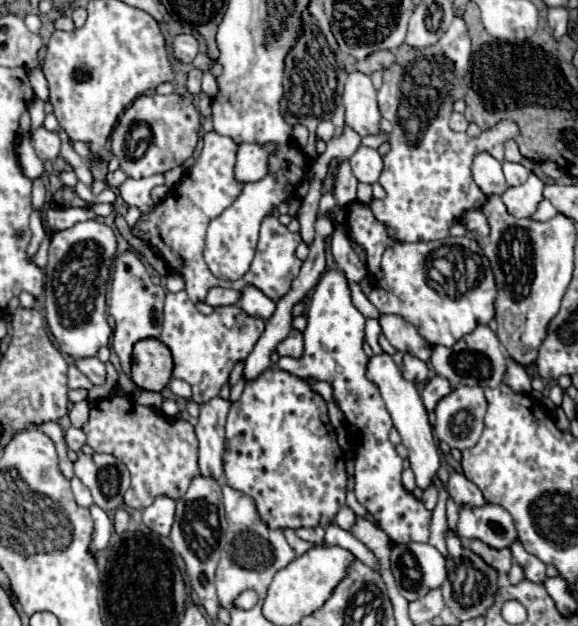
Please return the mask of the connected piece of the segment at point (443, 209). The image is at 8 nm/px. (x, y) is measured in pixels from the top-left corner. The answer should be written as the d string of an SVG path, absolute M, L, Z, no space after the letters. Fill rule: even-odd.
M463 19L453 21L449 31L439 39L439 43L423 49L413 47L399 47L395 51L395 63L383 73L383 87L377 91L377 101L383 119L393 123L393 131L389 135L391 151L383 157L383 173L379 177L379 185L387 191L385 199L373 199L371 209L375 217L389 227L389 235L397 241L435 241L445 239L449 235L451 223L459 221L461 215L469 209L479 209L487 197L479 191L475 181L471 179L471 163L473 157L479 153L489 153L497 161L503 161L503 145L509 139L519 135L519 127L503 119L491 129L483 131L478 137L469 137L463 133L455 133L449 129L447 121L453 113L453 103L463 99L467 85L465 75L469 71L469 57L471 57L471 39Z

